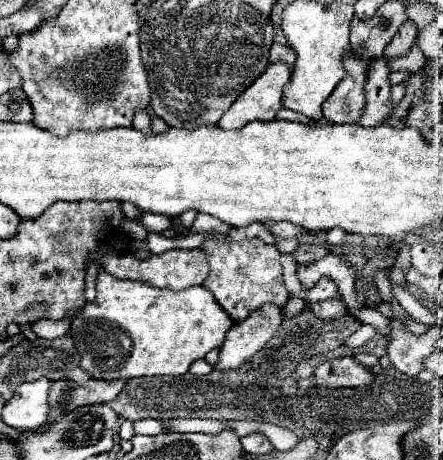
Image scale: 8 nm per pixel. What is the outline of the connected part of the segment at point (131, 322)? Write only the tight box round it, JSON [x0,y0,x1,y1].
[71,271,233,381]

